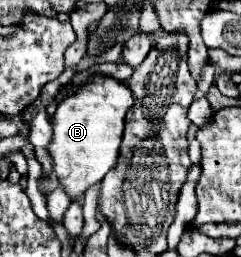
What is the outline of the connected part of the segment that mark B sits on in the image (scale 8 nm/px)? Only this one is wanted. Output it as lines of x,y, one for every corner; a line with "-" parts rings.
92,74
90,80
72,96
64,98
54,114
54,144
50,154
54,158
54,174
72,200
84,196
86,188
102,180
116,164
124,118
132,108
132,90
122,80
110,74

